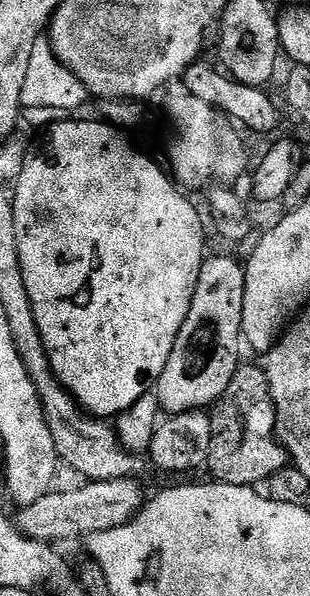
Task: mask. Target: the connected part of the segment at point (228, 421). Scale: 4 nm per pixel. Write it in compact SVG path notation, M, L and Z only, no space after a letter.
M242 363L227 390L211 408L211 450L207 472L214 481L235 486L267 482L290 463L291 457L277 438L277 411L264 367Z

